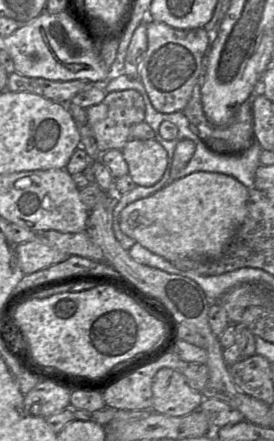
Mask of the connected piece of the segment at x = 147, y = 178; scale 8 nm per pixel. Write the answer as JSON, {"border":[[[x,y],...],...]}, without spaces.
{"border":[[[154,139],[129,140],[121,149],[128,166],[128,175],[142,187],[156,184],[167,167],[167,152]]]}

